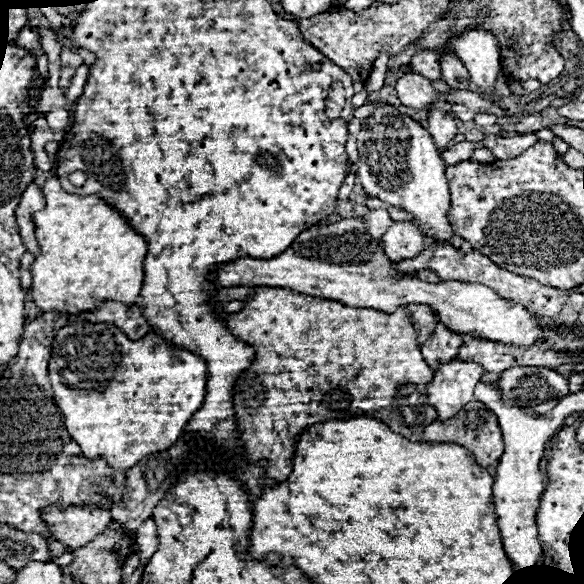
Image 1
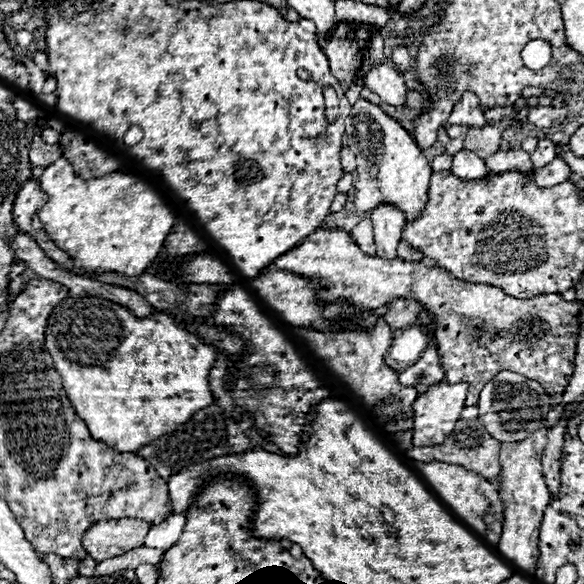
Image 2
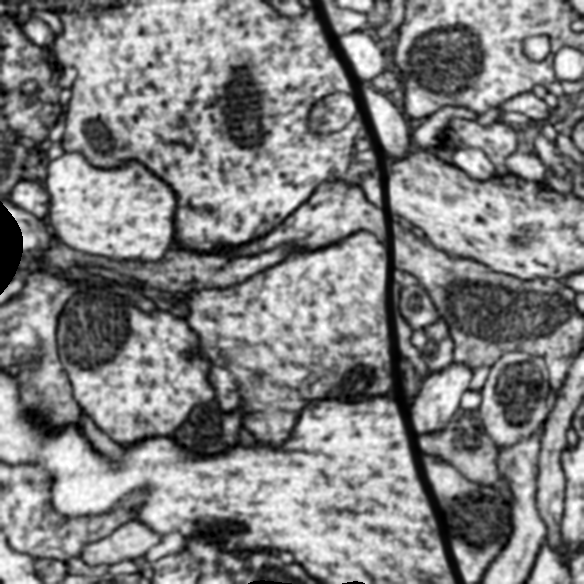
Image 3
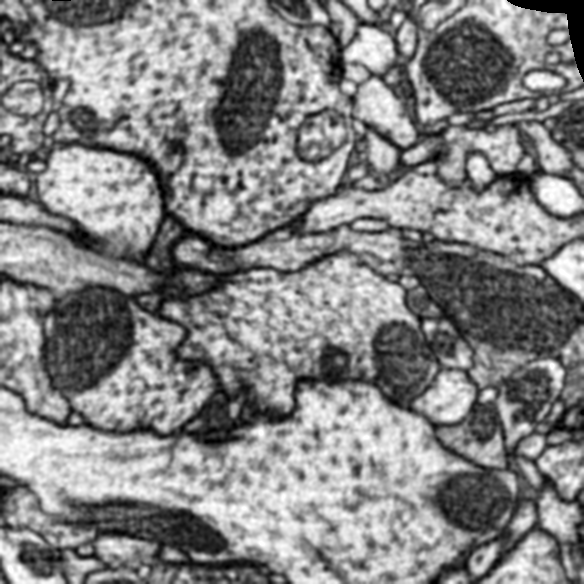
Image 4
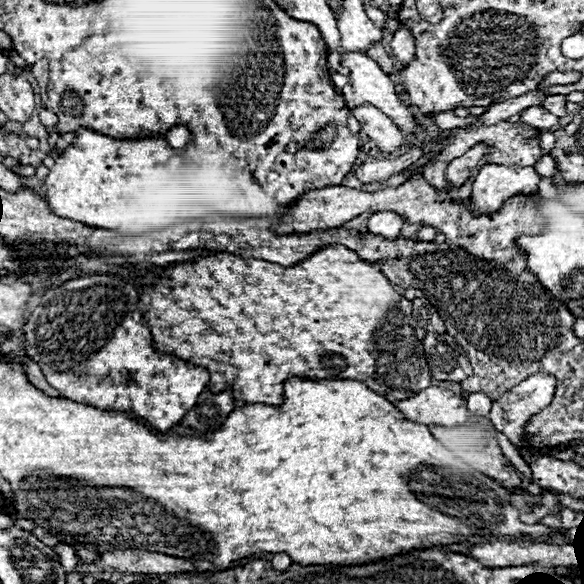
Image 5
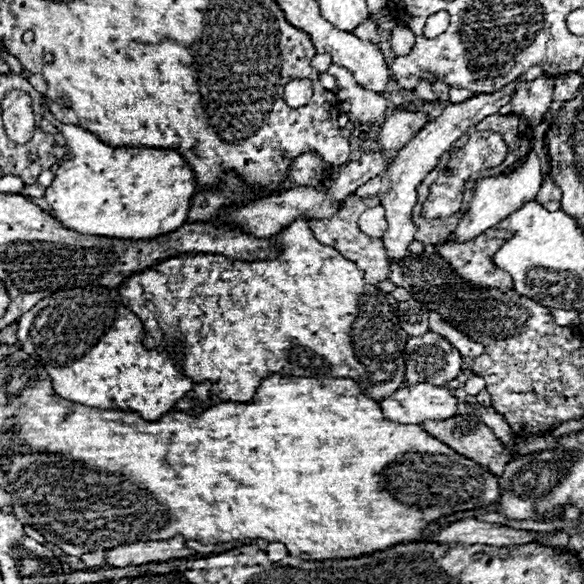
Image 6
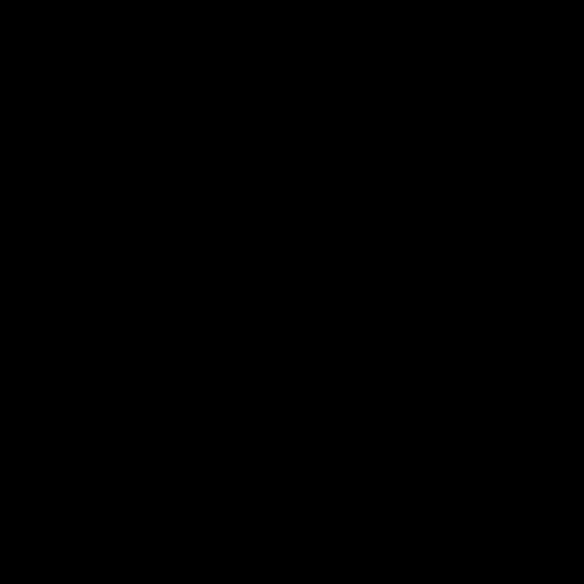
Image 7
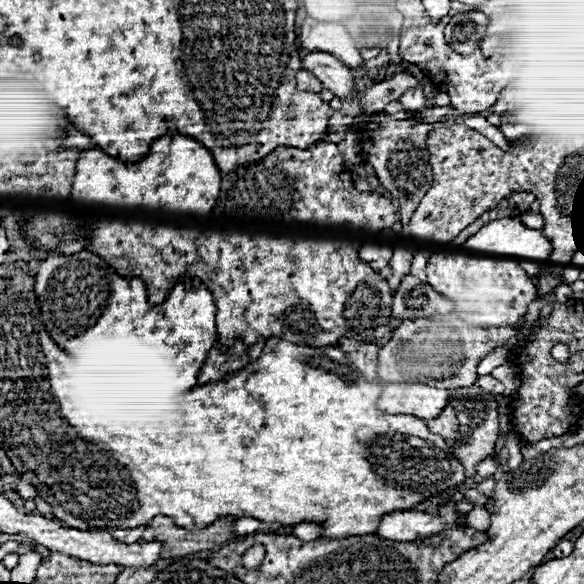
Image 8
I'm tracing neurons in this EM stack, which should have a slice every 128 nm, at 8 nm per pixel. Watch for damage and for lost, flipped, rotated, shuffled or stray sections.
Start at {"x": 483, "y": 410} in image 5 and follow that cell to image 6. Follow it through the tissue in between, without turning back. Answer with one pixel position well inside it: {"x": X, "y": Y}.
{"x": 477, "y": 384}

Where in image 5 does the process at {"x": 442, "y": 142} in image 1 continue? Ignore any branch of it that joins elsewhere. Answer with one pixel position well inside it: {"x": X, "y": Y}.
{"x": 479, "y": 65}

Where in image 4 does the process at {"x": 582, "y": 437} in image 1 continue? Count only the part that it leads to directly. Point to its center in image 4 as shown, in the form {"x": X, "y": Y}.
{"x": 502, "y": 313}

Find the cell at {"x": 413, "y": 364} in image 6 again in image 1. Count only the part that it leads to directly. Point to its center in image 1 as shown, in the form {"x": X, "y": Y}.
{"x": 443, "y": 349}

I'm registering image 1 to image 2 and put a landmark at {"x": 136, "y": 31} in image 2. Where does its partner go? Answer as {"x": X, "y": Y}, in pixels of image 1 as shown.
{"x": 139, "y": 20}

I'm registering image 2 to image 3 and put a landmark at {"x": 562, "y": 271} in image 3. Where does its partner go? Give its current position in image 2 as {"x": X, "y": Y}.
{"x": 542, "y": 278}

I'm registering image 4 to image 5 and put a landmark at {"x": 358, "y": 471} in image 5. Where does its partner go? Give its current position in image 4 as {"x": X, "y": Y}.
{"x": 364, "y": 496}

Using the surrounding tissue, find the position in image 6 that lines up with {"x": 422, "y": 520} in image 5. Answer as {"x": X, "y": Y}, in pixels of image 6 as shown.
{"x": 415, "y": 521}

